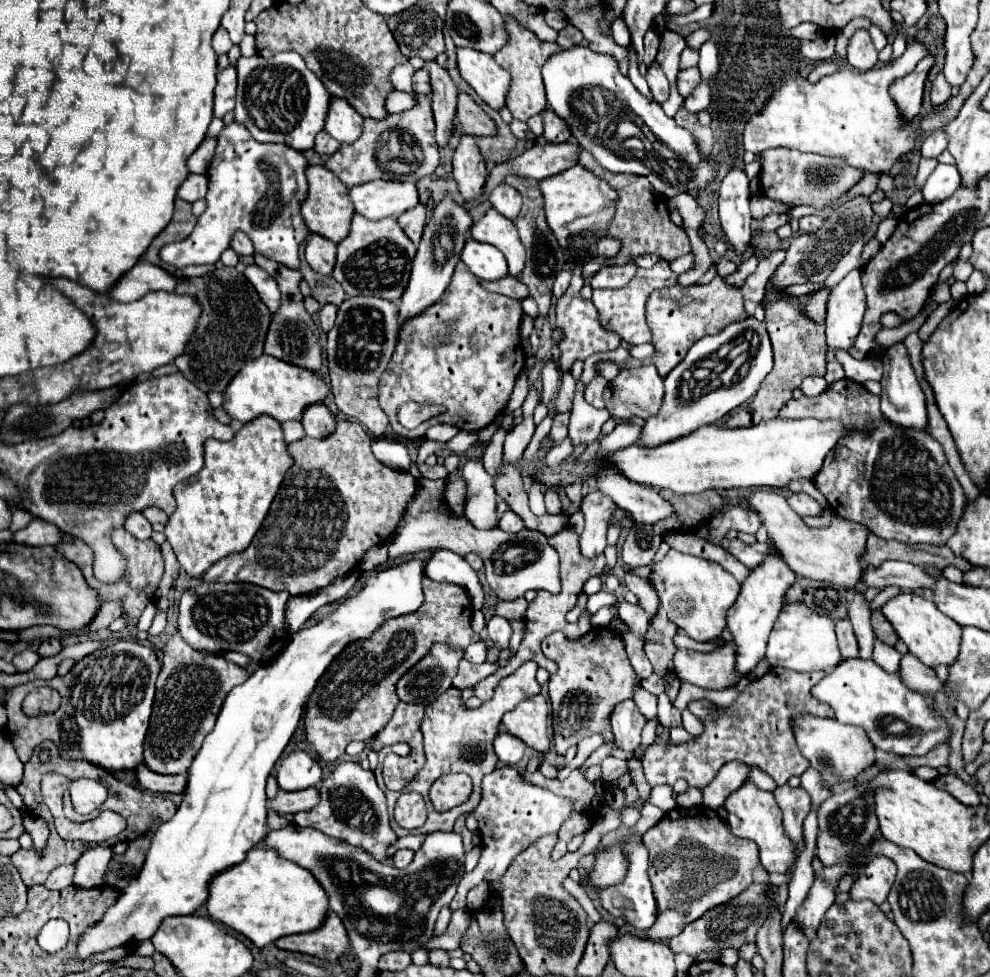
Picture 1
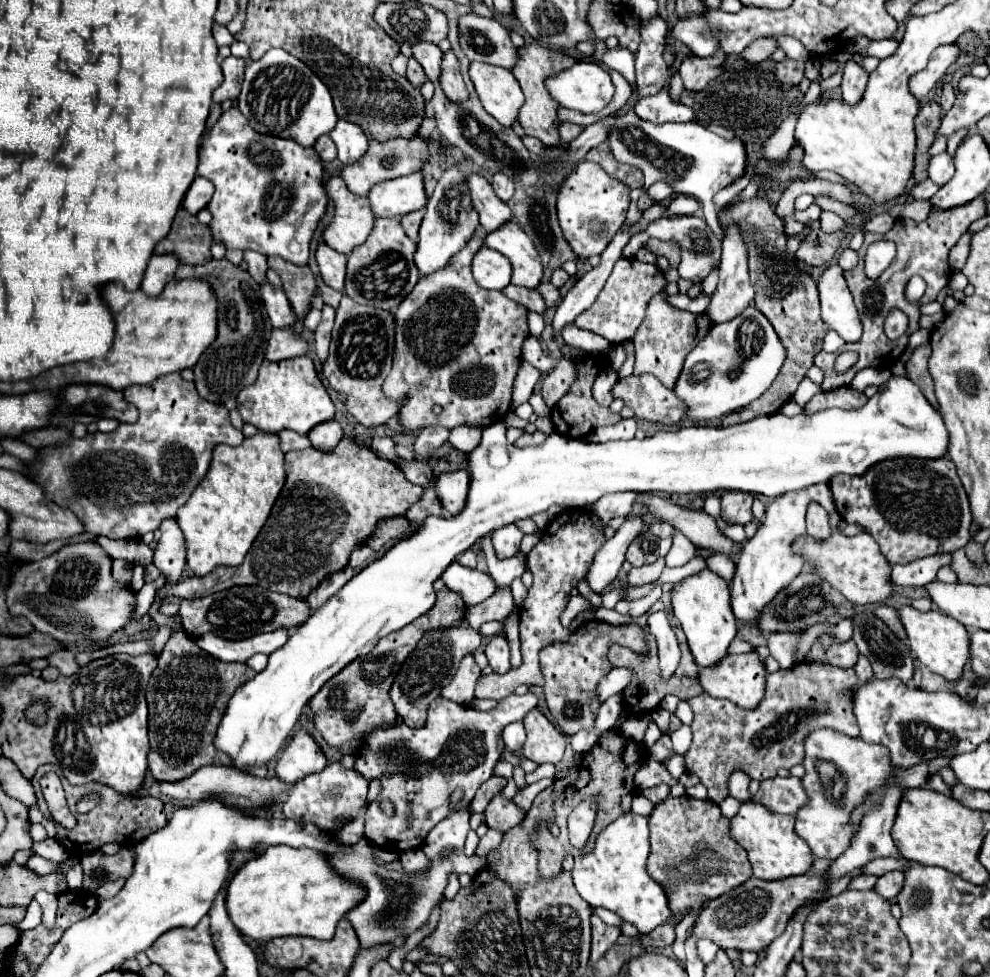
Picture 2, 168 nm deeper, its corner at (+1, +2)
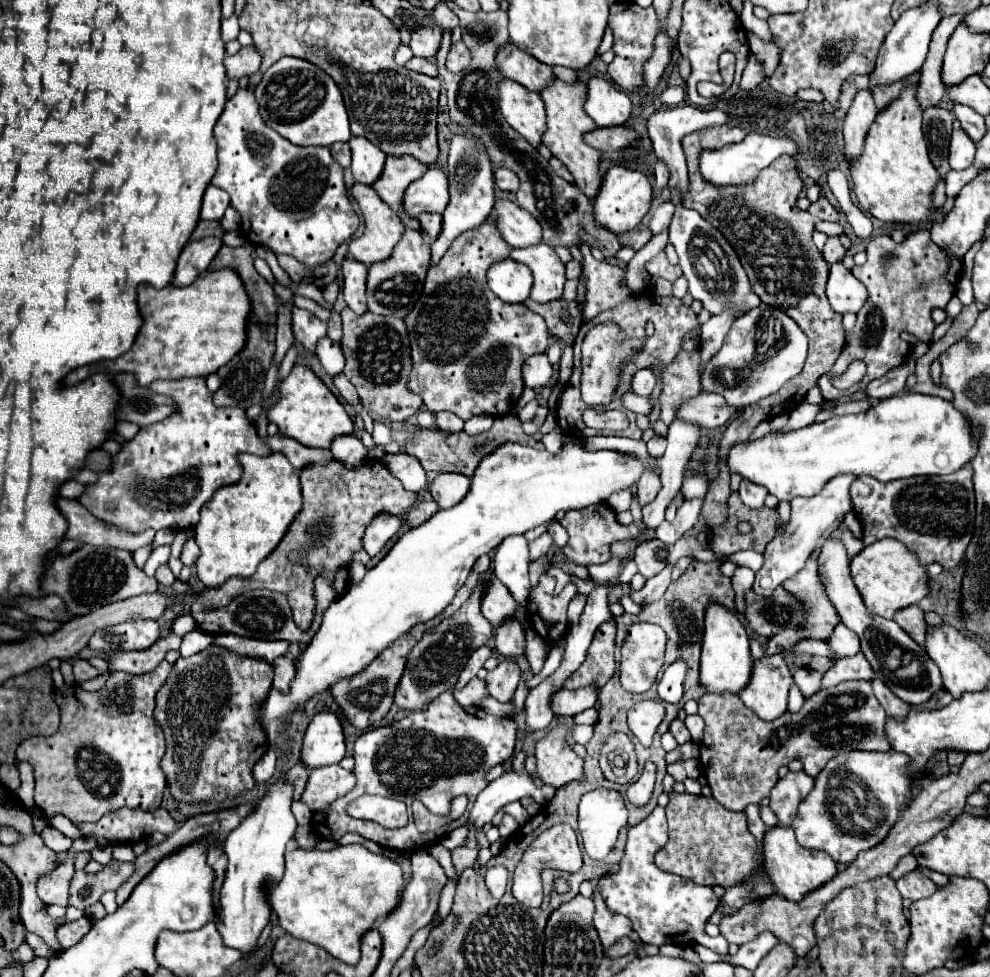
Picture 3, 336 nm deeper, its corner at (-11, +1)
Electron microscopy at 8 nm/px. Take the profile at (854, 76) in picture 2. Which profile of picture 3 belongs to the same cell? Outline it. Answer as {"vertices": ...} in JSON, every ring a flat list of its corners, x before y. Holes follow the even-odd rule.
{"vertices":[[858,90,842,124,844,146,846,146,844,156,848,160,860,154,862,138,866,136,866,130,870,128,870,122,874,122,876,114,878,114,878,108,870,90]]}

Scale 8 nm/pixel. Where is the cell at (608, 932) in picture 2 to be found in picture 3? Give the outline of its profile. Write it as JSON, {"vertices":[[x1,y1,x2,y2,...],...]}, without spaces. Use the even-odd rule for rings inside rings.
{"vertices":[[594,890,594,900,596,900,596,914,594,914,594,926,600,934,602,946,610,948,616,940,620,940,622,936,630,936,632,926,628,918,616,918,606,904,602,902,602,898,598,898,598,892]]}

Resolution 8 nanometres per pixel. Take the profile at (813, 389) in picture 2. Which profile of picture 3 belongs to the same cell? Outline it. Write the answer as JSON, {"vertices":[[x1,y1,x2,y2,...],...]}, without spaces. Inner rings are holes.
{"vertices":[[802,402,792,414,790,414,790,422,783,428,772,429,770,432,788,432,792,428,802,428,802,426,808,426,814,422,816,414,820,412,820,406,816,404,810,404,810,402]]}

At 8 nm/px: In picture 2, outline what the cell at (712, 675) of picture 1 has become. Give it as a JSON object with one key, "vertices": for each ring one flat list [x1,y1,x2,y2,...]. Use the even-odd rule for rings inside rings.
{"vertices":[[756,653,728,655,718,665,700,669,700,683,702,683,704,691,712,697,728,699,742,709,756,709,758,703,762,701,764,689,766,689,766,667,764,667,764,661]]}

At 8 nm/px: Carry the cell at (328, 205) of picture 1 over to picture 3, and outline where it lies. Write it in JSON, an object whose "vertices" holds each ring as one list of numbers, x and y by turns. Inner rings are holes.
{"vertices":[[354,184,352,186,352,196,356,200,356,204,360,206,360,212,364,216,364,234,358,236,358,238,352,238,350,240,350,248,348,248,348,256,352,256,354,260,362,262,362,264,368,264,370,262,380,262,380,260,386,260,390,254,392,254,392,248,396,246,398,238,402,236,402,230,404,230,404,224,402,220,398,218,398,214,386,206,378,194,366,186,366,184]]}

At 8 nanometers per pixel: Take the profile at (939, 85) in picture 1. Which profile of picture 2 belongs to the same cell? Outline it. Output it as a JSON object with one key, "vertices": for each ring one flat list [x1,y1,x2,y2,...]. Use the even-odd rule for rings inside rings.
{"vertices":[[924,103,920,113,916,115,916,167,914,167,914,183,920,183,928,177,928,161,930,161,930,145,936,139,936,131,942,119,942,111,938,103]]}

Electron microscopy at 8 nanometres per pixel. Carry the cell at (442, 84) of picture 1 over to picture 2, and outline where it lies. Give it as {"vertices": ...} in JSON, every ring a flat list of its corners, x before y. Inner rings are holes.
{"vertices":[[418,41,418,45,412,45,412,55,424,67,428,79,432,79,434,83,438,83,440,61,442,61,442,51,438,49,438,45,430,45,426,41]]}

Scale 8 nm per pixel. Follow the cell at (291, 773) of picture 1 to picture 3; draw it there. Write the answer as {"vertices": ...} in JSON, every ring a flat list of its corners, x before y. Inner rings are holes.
{"vertices":[[320,712,306,728,300,758,306,768,338,764,344,758,344,736,336,714]]}

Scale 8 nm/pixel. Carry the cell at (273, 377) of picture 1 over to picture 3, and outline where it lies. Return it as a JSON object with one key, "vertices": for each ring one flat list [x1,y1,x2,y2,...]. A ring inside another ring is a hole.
{"vertices":[[296,364,292,372,278,384,278,400,276,404,270,404,266,408,266,416,280,428,282,434,314,448,328,448,334,436,354,432,354,422,346,414,344,406,328,390,328,386,304,364]]}

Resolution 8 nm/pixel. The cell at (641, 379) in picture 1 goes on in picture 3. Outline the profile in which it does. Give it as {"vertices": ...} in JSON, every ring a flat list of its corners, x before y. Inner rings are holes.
{"vertices":[[700,392,698,396,682,402,682,406,676,408,676,418,704,428,718,428,726,424,734,416,734,412,736,410,730,410,720,394]]}

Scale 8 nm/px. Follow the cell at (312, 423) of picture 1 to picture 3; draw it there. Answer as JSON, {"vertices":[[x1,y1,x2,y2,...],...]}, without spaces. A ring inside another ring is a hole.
{"vertices":[[354,434,336,436,336,438,332,440,330,452,332,452,332,456,334,456,338,462,342,462,342,464,346,464,346,466,350,466,350,468,360,466,362,462,368,460,368,458,366,458,366,456,368,456,366,446,364,446,362,440,360,440,358,436,354,436]]}

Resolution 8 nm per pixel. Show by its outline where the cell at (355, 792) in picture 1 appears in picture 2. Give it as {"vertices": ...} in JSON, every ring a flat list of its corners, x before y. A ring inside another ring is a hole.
{"vertices":[[336,761,336,763,328,763,320,773,312,773,312,775,306,775,302,781,296,781,282,803,282,811,288,819,314,823,318,829,334,835,340,829,334,823,334,819,336,817,354,819,358,811,366,805,366,793,368,793,366,779,352,769,344,769]]}

